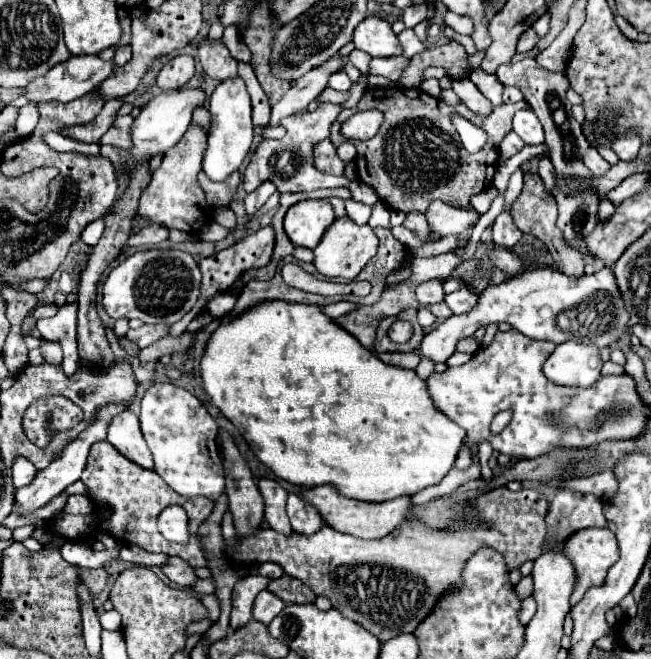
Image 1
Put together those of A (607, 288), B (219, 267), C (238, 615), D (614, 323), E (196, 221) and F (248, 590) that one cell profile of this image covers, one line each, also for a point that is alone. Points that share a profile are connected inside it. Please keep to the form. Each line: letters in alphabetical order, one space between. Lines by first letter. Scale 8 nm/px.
A D
B
C F
E

